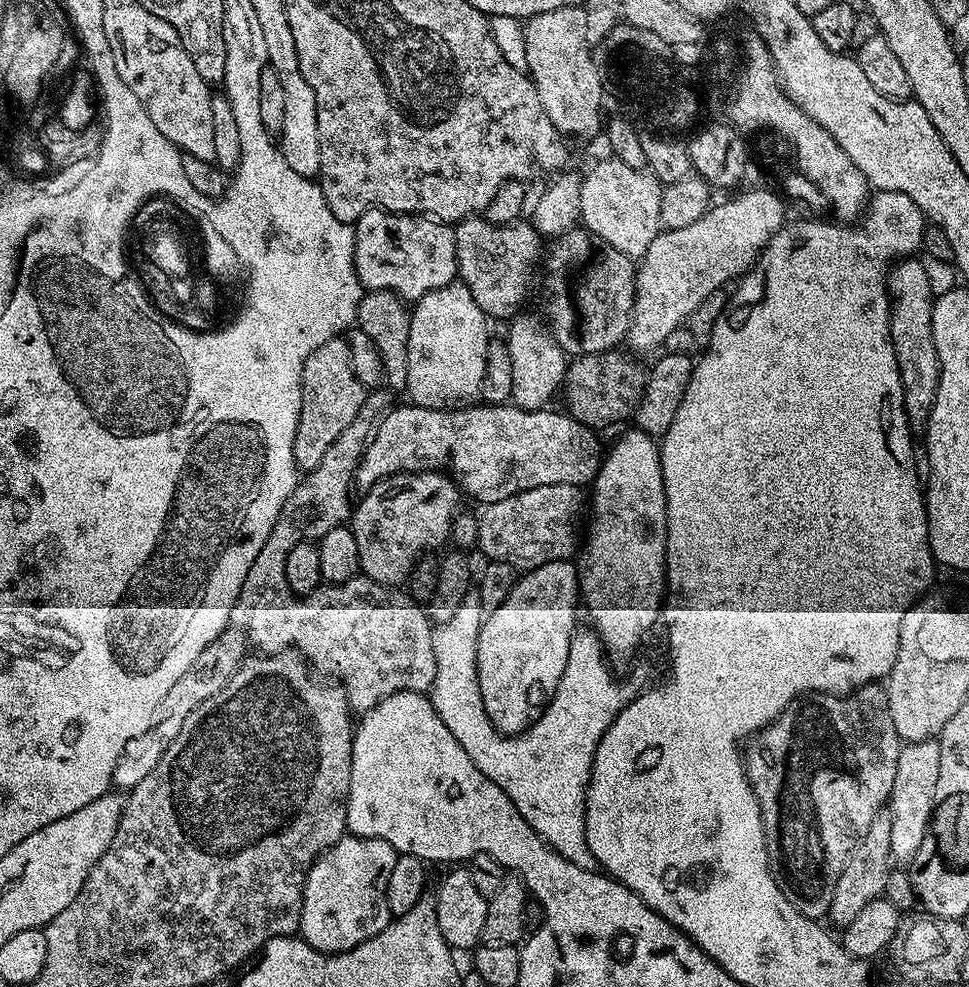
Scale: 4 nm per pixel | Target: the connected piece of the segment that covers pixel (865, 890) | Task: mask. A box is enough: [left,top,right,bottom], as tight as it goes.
[827,814,894,930]

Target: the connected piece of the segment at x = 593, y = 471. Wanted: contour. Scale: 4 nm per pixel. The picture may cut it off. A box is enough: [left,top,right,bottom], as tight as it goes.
[354,402,602,506]

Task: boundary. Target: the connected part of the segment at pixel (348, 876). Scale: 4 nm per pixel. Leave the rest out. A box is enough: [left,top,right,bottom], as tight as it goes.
[299,834,397,952]

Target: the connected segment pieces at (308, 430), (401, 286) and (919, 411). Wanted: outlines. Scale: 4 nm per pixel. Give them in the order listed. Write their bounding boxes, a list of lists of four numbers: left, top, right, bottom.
[[294,339,366,470],[354,208,457,302],[890,258,940,430]]

